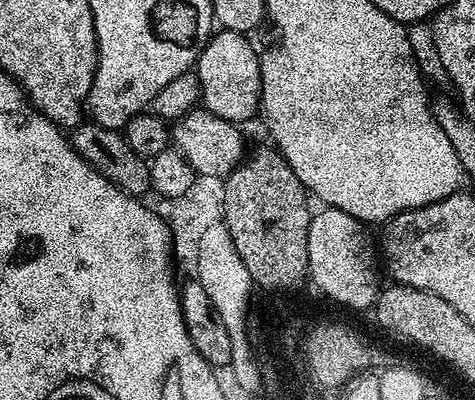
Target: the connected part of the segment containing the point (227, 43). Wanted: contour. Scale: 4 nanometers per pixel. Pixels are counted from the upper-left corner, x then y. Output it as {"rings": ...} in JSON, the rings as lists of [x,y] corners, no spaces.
{"rings":[[[218,30],[206,43],[195,64],[195,74],[201,86],[201,103],[215,117],[245,125],[261,105],[261,61],[259,51],[248,43],[239,31]]]}

